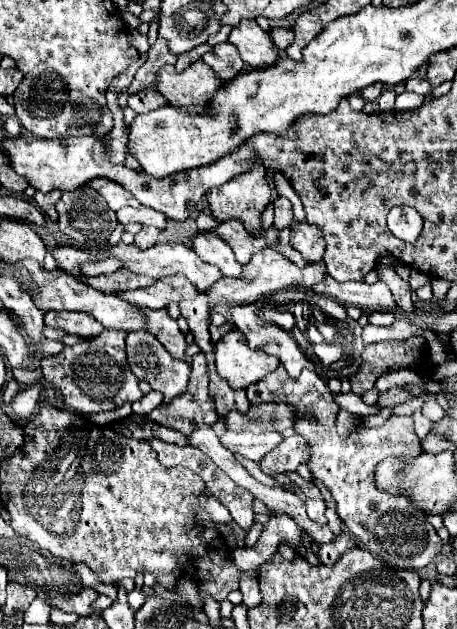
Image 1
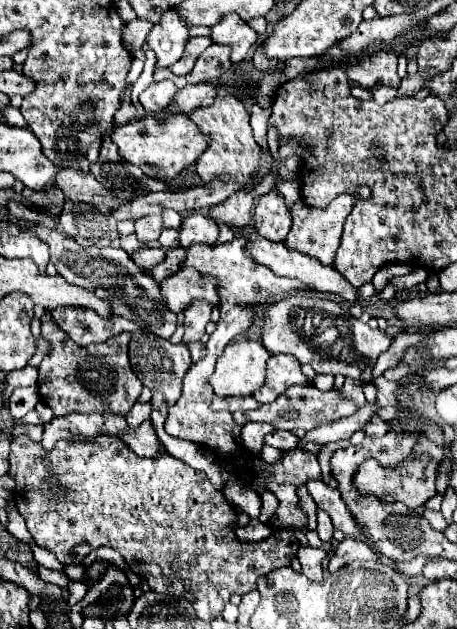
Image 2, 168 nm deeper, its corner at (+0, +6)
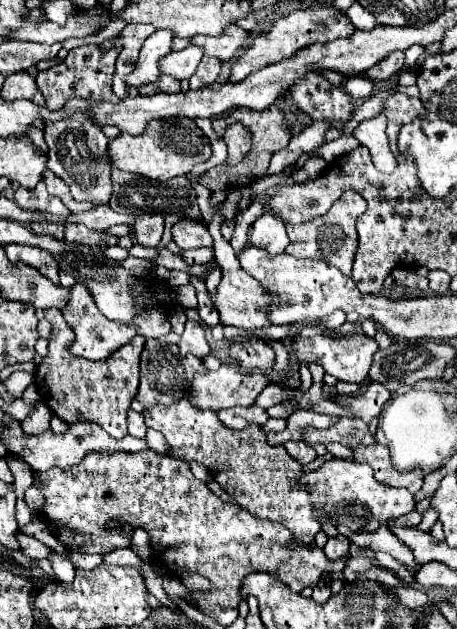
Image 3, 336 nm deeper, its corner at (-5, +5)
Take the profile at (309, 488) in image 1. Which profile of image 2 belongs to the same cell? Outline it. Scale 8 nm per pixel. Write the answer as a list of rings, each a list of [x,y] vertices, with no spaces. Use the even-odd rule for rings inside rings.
[[[312,480],[306,486],[317,506],[333,518],[335,528],[343,530],[349,538],[359,538],[363,534],[359,526],[355,526],[355,518],[351,518],[339,490],[331,490],[327,484],[319,480]]]

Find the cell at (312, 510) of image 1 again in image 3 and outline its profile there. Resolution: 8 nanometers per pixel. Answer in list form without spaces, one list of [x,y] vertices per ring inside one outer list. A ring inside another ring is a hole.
[[[336,535],[336,537],[328,537],[328,543],[324,545],[324,553],[328,559],[336,561],[344,553],[348,553],[348,547],[350,547],[350,541],[344,535]]]

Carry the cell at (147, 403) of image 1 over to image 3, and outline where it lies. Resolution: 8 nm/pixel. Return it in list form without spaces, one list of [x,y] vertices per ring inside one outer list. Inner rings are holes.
[[[128,411],[128,433],[134,437],[146,437],[146,425],[144,425],[144,415],[138,411]]]

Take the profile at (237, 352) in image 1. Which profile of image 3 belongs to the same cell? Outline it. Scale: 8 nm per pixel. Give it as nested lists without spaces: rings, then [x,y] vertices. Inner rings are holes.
[[[222,363],[218,371],[196,375],[190,393],[196,407],[220,411],[236,405],[252,405],[266,385],[270,381],[264,373],[244,373],[236,363]]]

